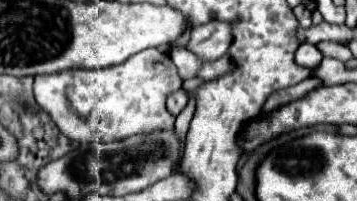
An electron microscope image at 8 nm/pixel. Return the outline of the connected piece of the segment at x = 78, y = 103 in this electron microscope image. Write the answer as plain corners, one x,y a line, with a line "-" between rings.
148,48
138,52
138,56
132,56
130,60
100,68
100,70
66,70
58,74
42,74
34,78
34,98
40,104
44,112
50,114
52,122
58,126
58,130
68,136
74,142
112,142
122,140
132,134
140,132
152,132
152,130
166,130
174,128
174,116
166,110
166,98
168,94
182,88
182,78
178,76
178,70
174,68
168,54
160,52
158,48

